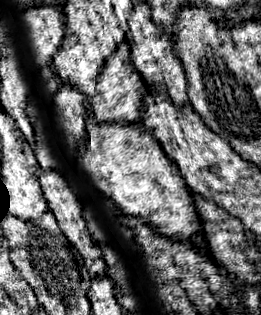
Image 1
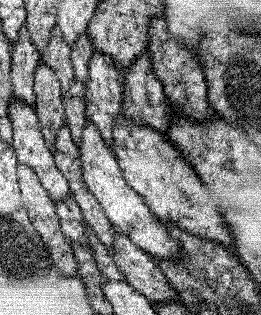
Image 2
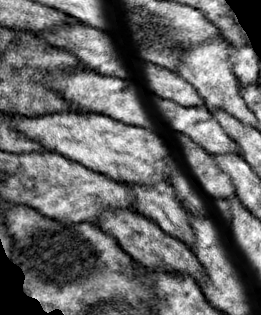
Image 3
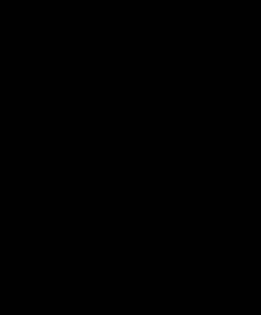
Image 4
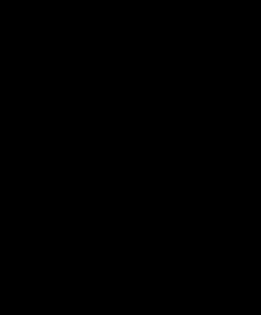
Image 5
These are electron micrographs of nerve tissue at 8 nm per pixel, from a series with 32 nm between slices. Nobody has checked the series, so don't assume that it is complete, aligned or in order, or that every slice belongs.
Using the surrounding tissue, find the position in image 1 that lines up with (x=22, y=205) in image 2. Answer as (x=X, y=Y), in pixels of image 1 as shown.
(x=49, y=213)

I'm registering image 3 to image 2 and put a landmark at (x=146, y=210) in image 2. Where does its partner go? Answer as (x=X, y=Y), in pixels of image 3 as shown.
(x=112, y=114)

